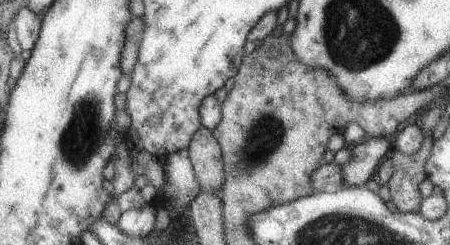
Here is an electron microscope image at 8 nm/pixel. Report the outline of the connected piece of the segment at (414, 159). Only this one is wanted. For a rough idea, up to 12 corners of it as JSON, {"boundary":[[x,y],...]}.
{"boundary":[[426,132],[413,154],[397,150],[390,195],[402,213],[417,215],[419,184],[434,140]]}

